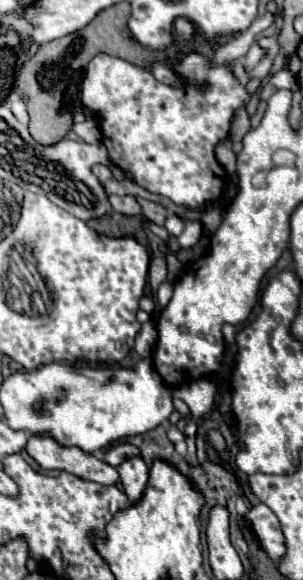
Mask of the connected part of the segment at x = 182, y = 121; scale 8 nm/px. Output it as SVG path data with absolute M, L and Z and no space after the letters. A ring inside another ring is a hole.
M97 54L85 74L83 80L83 104L93 110L103 122L103 144L109 150L111 162L119 166L127 178L135 180L139 186L153 194L167 196L177 206L199 210L207 200L215 200L223 192L223 176L225 170L219 166L215 158L215 146L229 136L231 118L239 106L249 100L249 94L243 84L239 84L229 66L211 68L209 62L201 54L189 54L181 60L181 64L173 66L175 72L181 72L183 82L179 86L165 86L157 82L147 68L139 68L133 64L125 64L121 58L113 58L107 54ZM207 82L207 88L201 88Z

